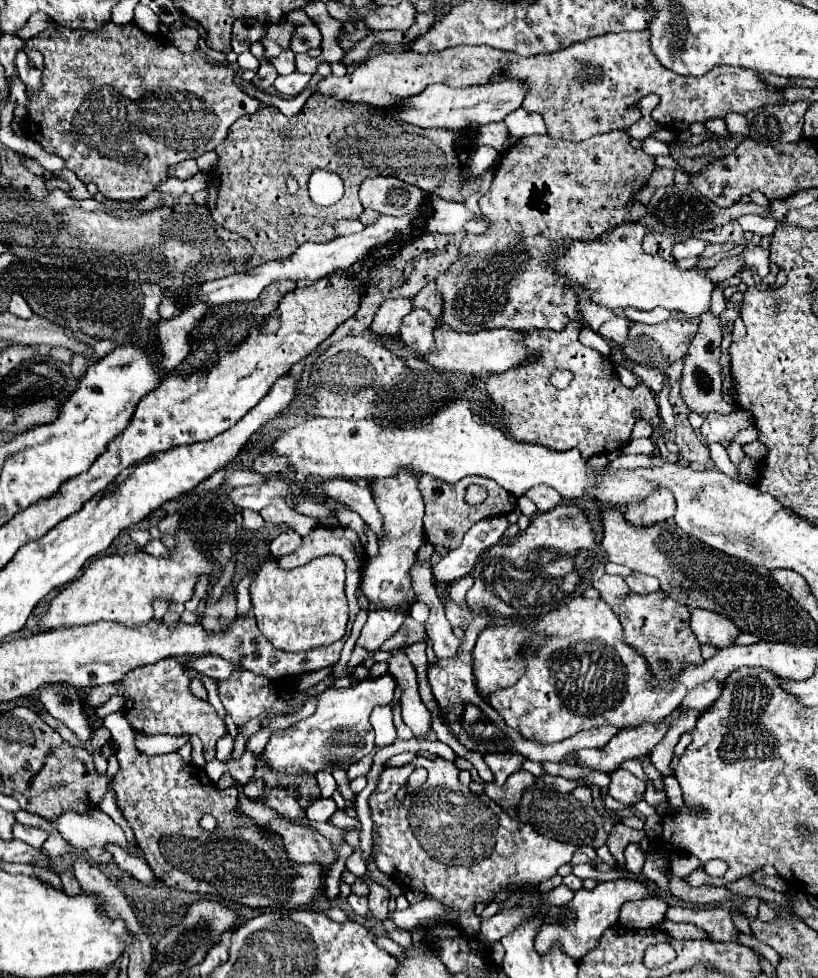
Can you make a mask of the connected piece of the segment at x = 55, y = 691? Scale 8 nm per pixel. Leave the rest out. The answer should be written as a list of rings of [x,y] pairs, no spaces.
[[[45,685],[43,689],[39,689],[37,697],[45,705],[49,715],[67,725],[81,743],[93,739],[95,727],[85,711],[81,689],[71,689],[69,685]]]

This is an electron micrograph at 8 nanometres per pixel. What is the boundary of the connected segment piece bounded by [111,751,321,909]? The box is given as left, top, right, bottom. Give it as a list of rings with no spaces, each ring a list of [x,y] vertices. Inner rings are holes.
[[[117,751],[119,773],[111,781],[111,787],[117,795],[117,805],[123,817],[135,831],[137,845],[143,851],[149,867],[167,887],[211,895],[223,901],[247,905],[247,907],[287,907],[295,909],[311,903],[321,885],[321,869],[319,865],[291,865],[285,861],[285,853],[277,843],[265,841],[261,827],[255,821],[239,821],[235,817],[237,805],[237,787],[227,787],[219,791],[207,775],[193,775],[193,767],[183,761],[179,753],[167,753],[157,757],[131,757],[129,751]],[[203,813],[211,813],[217,819],[215,831],[203,831],[197,821]]]

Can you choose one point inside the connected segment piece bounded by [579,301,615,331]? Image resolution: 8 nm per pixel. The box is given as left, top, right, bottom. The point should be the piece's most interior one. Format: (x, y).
(595, 316)

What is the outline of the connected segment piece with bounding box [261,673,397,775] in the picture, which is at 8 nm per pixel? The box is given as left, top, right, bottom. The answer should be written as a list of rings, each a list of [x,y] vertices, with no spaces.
[[[385,673],[375,679],[363,679],[357,681],[357,685],[351,685],[347,689],[333,689],[327,687],[319,695],[317,711],[291,725],[285,731],[275,731],[263,751],[263,761],[271,765],[277,771],[287,773],[317,773],[321,769],[331,771],[333,765],[341,765],[343,769],[349,769],[351,763],[359,761],[367,753],[373,751],[373,727],[369,723],[369,715],[377,705],[389,705],[393,691],[397,687],[397,681],[391,673]]]

